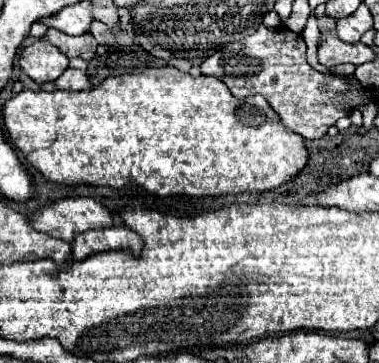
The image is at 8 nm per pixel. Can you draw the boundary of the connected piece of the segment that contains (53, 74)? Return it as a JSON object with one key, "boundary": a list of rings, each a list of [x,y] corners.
{"boundary":[[[37,40],[23,48],[19,64],[29,78],[33,78],[37,84],[43,84],[57,80],[69,66],[69,58],[63,56],[57,46]]]}

